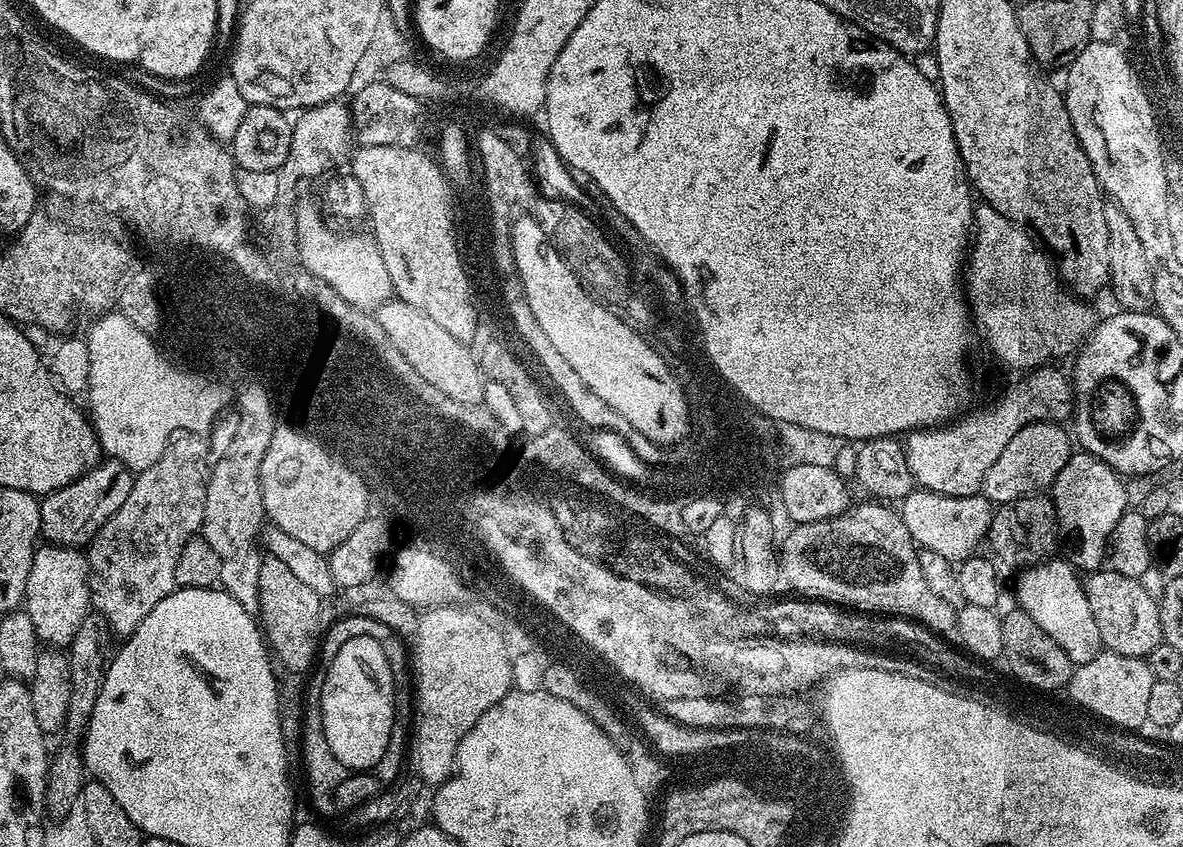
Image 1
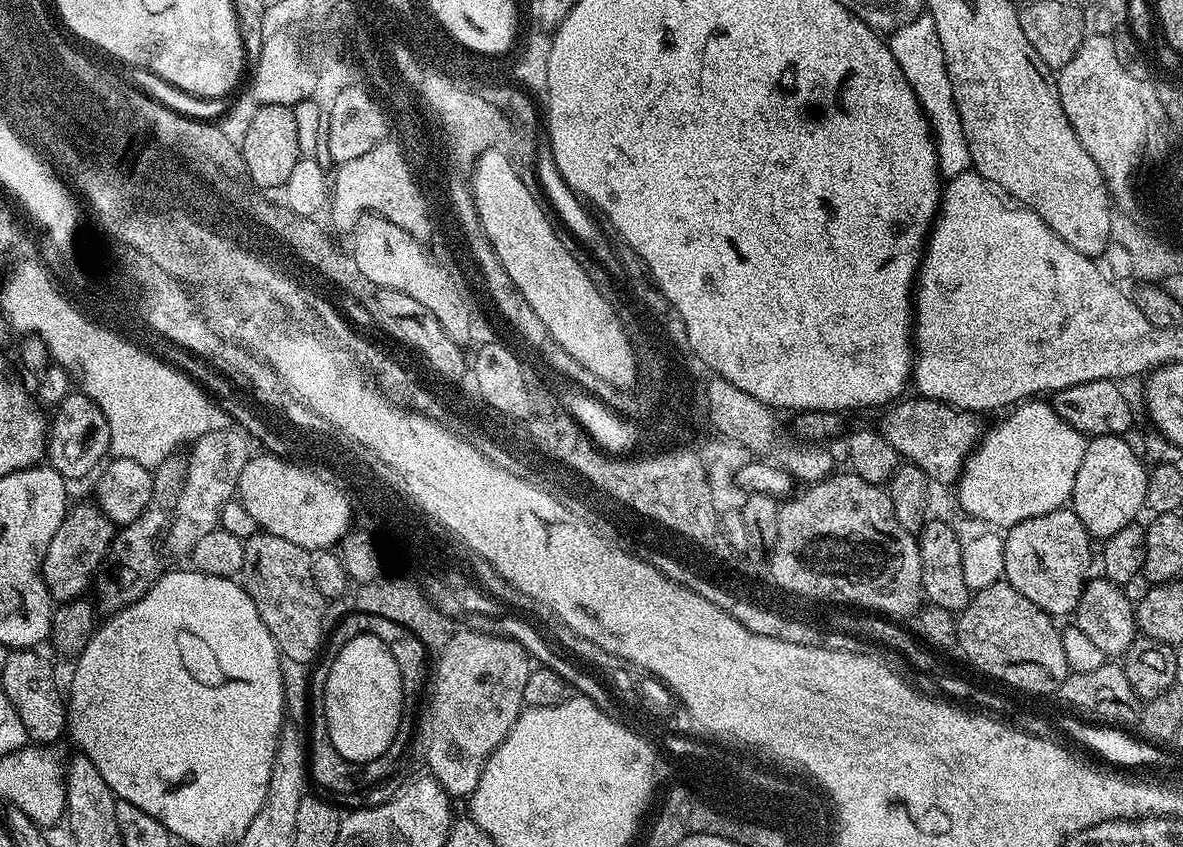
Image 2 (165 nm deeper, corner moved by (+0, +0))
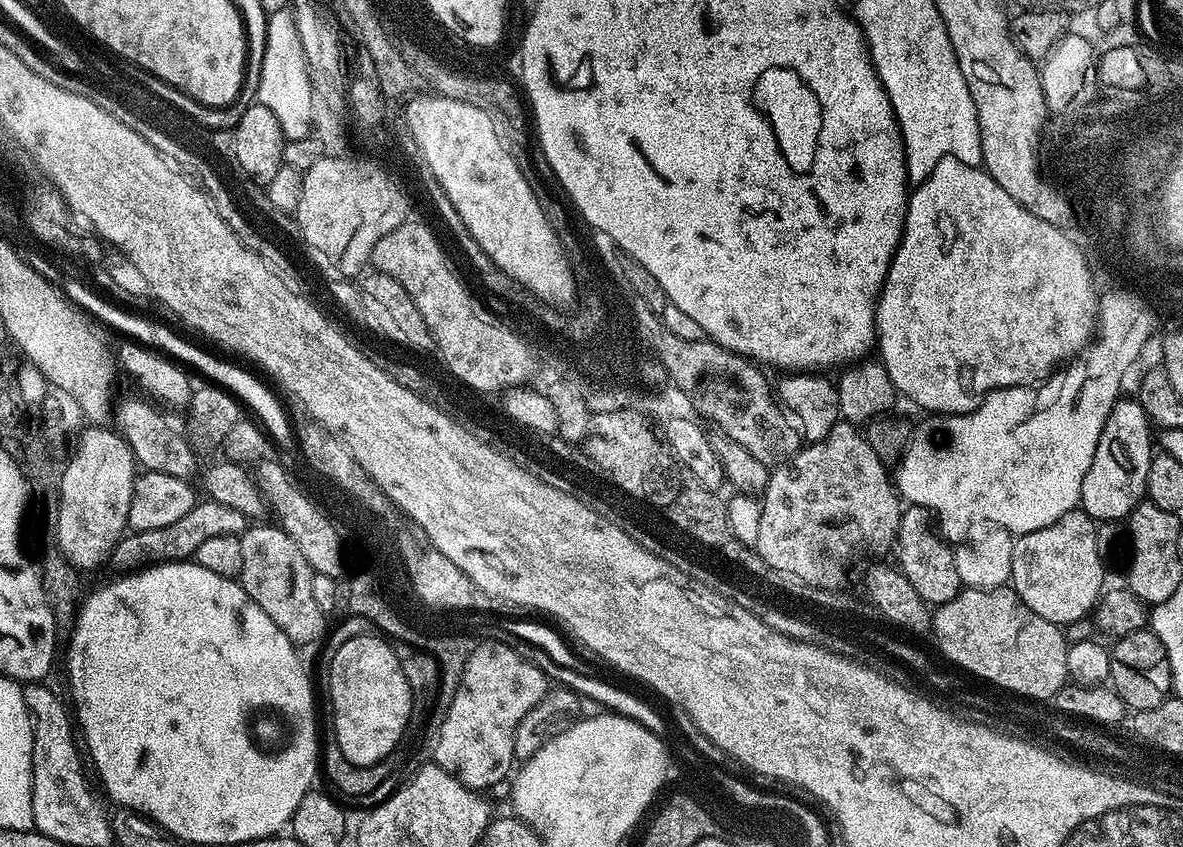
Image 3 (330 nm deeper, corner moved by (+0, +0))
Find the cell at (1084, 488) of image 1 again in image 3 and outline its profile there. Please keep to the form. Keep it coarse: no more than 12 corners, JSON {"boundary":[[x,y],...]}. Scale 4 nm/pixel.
{"boundary":[[1139,399],[1110,410],[1079,507],[1123,521],[1145,499],[1154,440]]}

